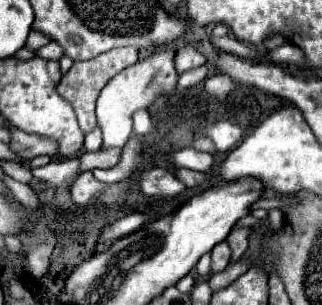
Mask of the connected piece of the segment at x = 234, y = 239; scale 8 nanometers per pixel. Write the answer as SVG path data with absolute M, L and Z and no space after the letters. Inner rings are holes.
M234 227L232 233L228 235L228 243L230 243L230 249L232 249L232 259L240 259L244 255L244 251L248 249L248 235L250 233L250 227Z

